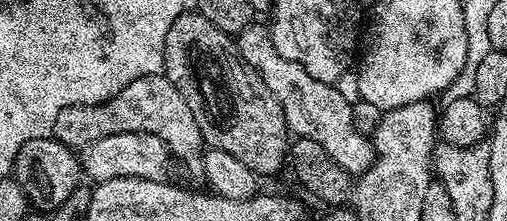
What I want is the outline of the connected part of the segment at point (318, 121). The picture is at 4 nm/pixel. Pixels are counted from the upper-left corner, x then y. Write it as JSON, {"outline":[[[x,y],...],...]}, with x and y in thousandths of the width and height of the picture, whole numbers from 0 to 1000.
{"outline":[[[495,104],[465,163],[465,231],[477,281],[513,344],[536,425],[548,434],[566,579],[586,624],[623,638],[623,656],[633,656],[639,692],[647,692],[647,710],[655,710],[663,747],[677,756],[692,801],[712,796],[738,738],[738,656],[702,593],[692,452],[682,452],[661,380],[623,367],[623,348],[600,330],[590,285],[552,258],[544,204],[533,181],[531,118],[517,109],[515,122],[513,104]]]}

